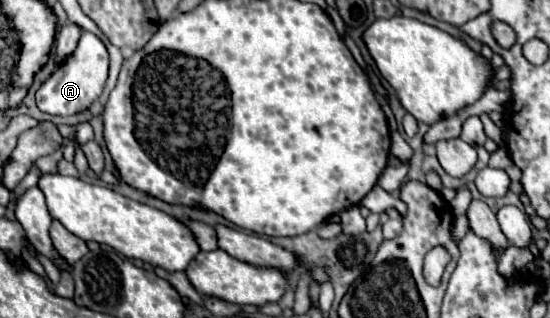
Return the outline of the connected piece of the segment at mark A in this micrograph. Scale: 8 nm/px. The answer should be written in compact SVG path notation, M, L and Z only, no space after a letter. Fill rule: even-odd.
M83 32L77 50L53 72L53 76L37 90L37 106L47 114L71 116L87 110L103 92L109 68L109 54L105 44L91 32Z

